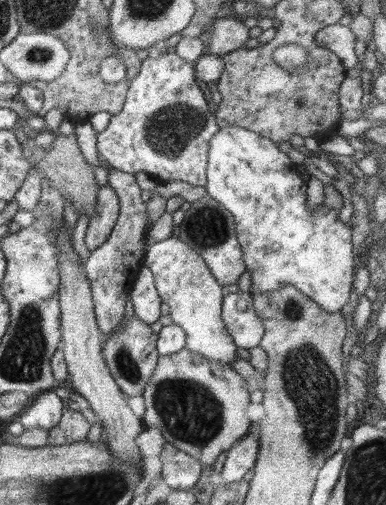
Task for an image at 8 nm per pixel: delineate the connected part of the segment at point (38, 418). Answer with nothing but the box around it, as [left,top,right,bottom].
[17,390,64,431]

